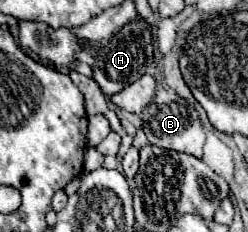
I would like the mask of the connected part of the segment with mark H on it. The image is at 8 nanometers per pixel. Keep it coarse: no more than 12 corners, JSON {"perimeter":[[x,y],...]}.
{"perimeter":[[139,16],[97,46],[93,80],[117,94],[147,74],[155,40]]}

